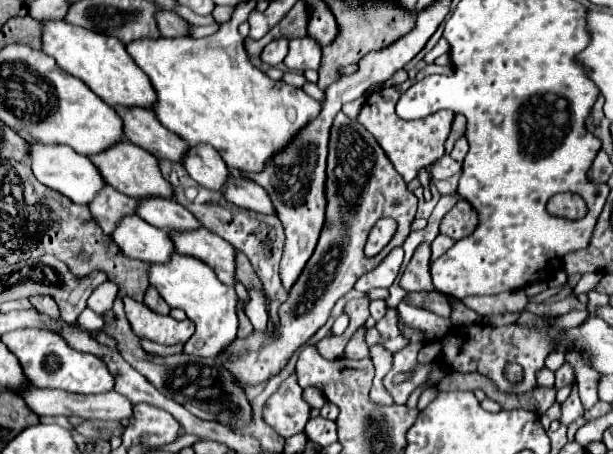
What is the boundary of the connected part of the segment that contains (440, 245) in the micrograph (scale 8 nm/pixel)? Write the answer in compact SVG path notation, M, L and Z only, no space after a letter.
M440 234L440 236L436 236L436 240L432 242L432 258L430 258L430 260L434 262L436 258L440 258L440 256L442 256L442 254L452 246L452 244L454 244L454 240L452 240L452 238L442 236L442 234Z

